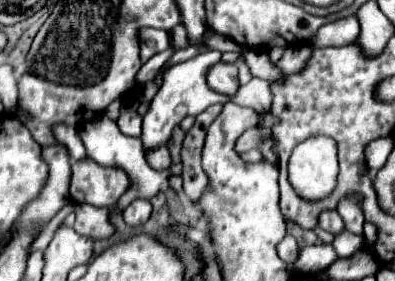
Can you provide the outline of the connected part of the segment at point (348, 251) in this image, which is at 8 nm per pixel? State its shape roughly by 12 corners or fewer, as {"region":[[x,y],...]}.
{"region":[[350,231],[336,235],[332,245],[340,257],[362,249],[364,237]]}

